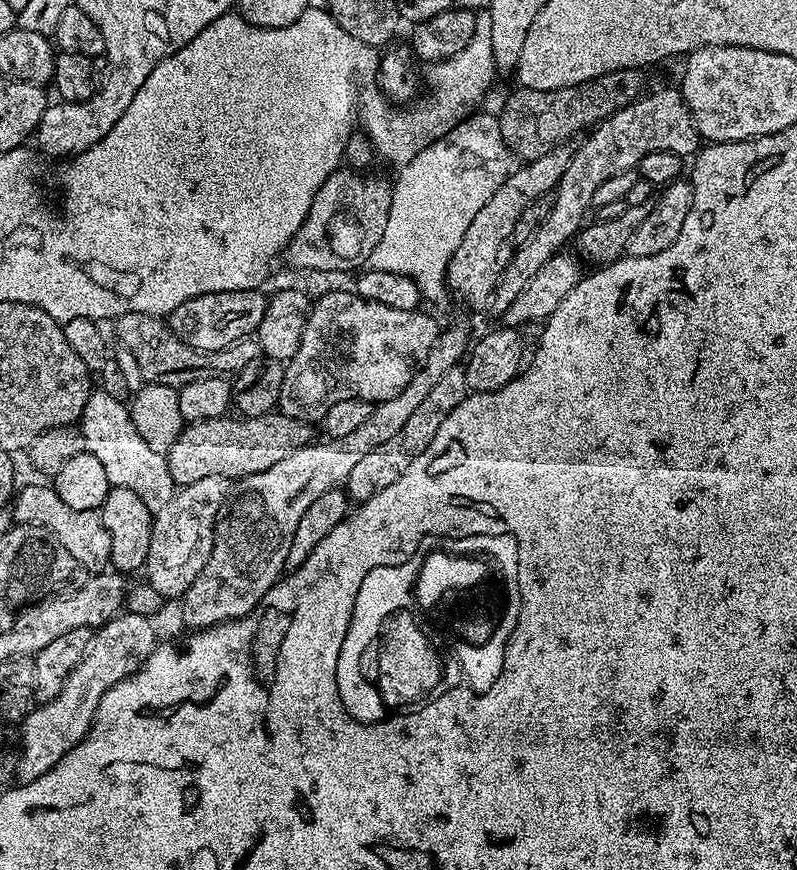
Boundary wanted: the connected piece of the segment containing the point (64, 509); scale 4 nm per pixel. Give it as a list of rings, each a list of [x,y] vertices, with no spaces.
[[[28,484],[17,491],[10,511],[16,524],[29,524],[44,528],[73,556],[84,570],[104,570],[110,564],[110,534],[102,522],[99,511],[70,510],[62,498],[58,498],[55,487],[44,484]]]

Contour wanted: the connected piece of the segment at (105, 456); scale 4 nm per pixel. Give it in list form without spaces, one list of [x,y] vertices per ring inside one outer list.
[[[99,390],[88,393],[88,401],[84,407],[84,413],[78,421],[80,433],[84,435],[84,447],[102,467],[106,469],[106,478],[113,488],[125,488],[134,490],[142,502],[154,514],[160,511],[166,502],[170,502],[177,491],[177,484],[172,481],[172,475],[168,469],[165,453],[150,450],[142,434],[134,430],[134,422],[129,405],[118,398],[110,398],[110,394]]]

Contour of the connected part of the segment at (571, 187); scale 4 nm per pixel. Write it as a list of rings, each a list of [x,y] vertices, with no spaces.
[[[675,87],[664,88],[653,96],[648,95],[641,95],[630,106],[619,108],[615,114],[601,120],[583,137],[585,140],[581,142],[580,149],[577,147],[573,151],[562,178],[555,186],[550,214],[546,214],[542,226],[538,226],[538,230],[534,230],[530,238],[519,241],[512,257],[508,259],[506,270],[502,270],[494,286],[492,297],[488,299],[487,311],[492,311],[496,318],[503,317],[514,298],[518,298],[518,294],[522,294],[522,290],[530,286],[530,278],[534,278],[534,274],[538,274],[538,270],[546,266],[551,256],[561,251],[560,247],[572,235],[573,239],[584,228],[584,215],[592,208],[594,190],[598,190],[598,186],[602,186],[606,178],[633,171],[640,160],[646,158],[646,154],[654,154],[654,150],[670,150],[681,158],[692,158],[699,153],[702,137],[691,110],[686,106],[684,95]]]

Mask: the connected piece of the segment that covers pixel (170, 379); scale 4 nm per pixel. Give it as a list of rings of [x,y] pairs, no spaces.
[[[131,312],[119,317],[114,327],[117,338],[124,343],[125,350],[132,355],[132,360],[136,363],[133,364],[135,371],[140,372],[144,381],[149,384],[179,386],[211,369],[208,368],[211,364],[216,367],[213,369],[217,373],[235,374],[242,370],[242,366],[247,366],[249,362],[254,362],[254,358],[262,355],[259,344],[252,338],[240,340],[237,344],[232,344],[221,352],[213,352],[211,355],[197,352],[195,348],[182,343],[161,317],[147,316],[144,312]]]

